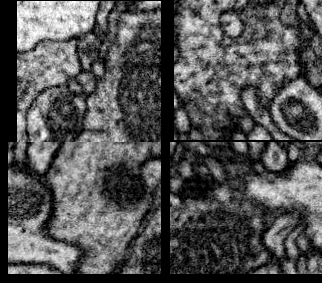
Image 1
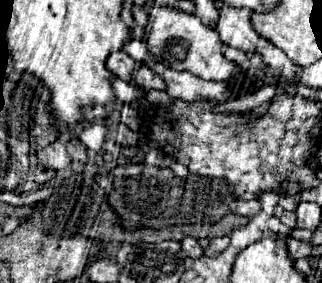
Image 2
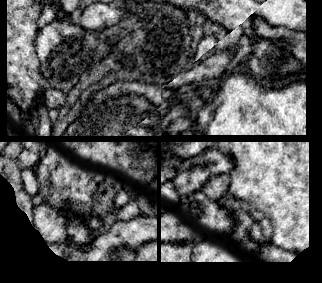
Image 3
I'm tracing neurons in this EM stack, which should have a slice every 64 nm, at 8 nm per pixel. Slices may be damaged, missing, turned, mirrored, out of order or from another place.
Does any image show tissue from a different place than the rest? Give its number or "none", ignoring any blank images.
none

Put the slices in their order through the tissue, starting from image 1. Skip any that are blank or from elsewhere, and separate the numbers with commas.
1, 2, 3

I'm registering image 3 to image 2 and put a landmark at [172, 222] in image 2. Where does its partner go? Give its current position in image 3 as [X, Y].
[84, 106]

